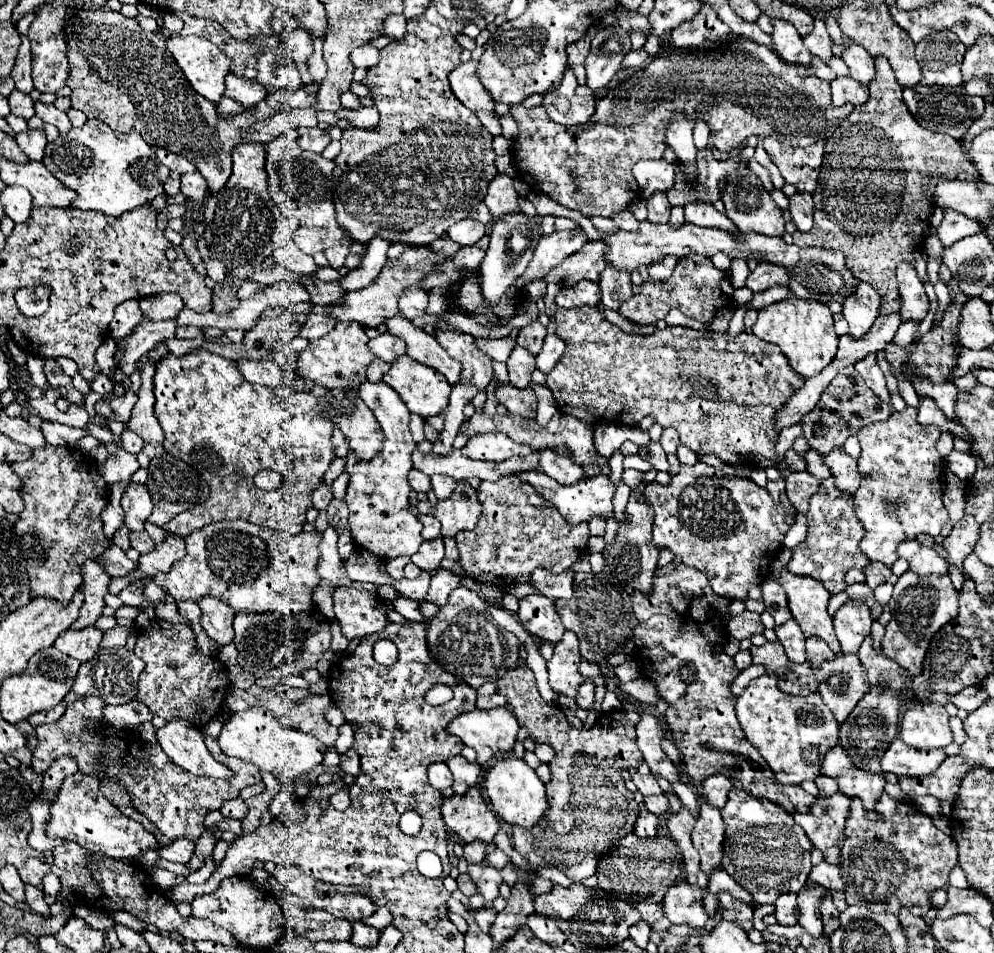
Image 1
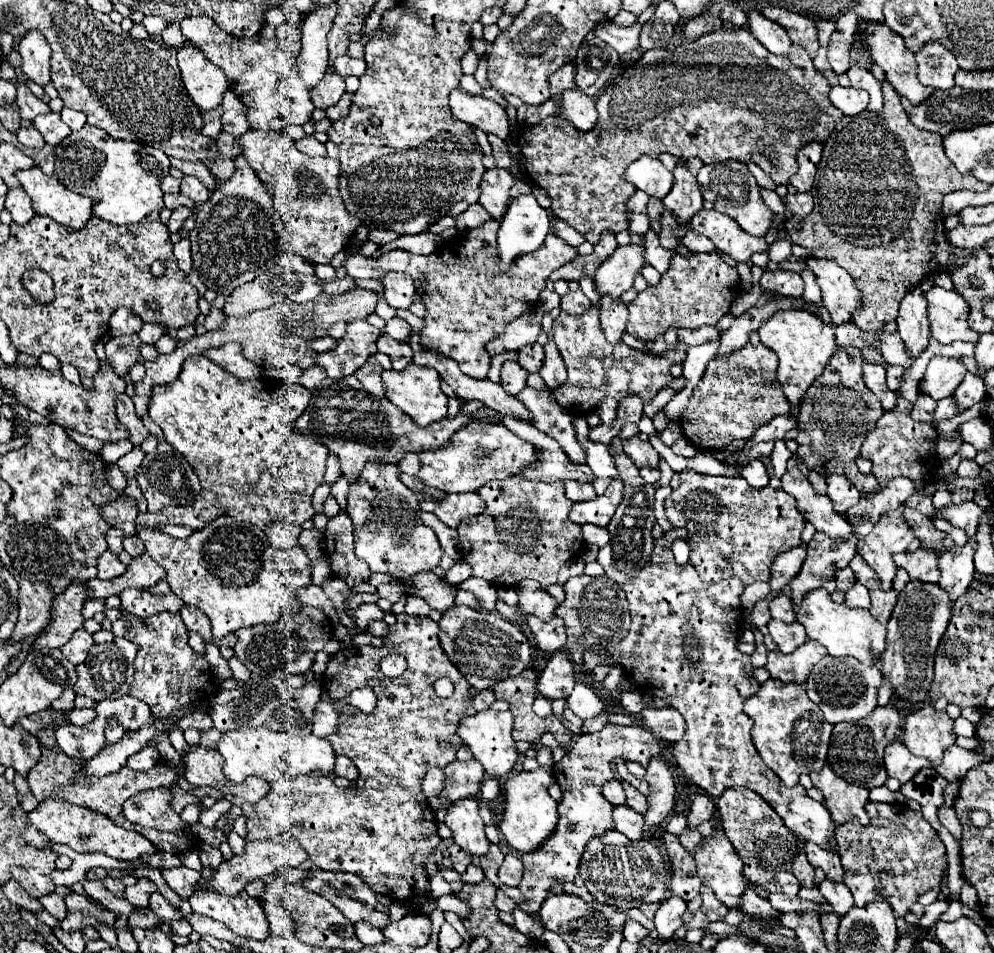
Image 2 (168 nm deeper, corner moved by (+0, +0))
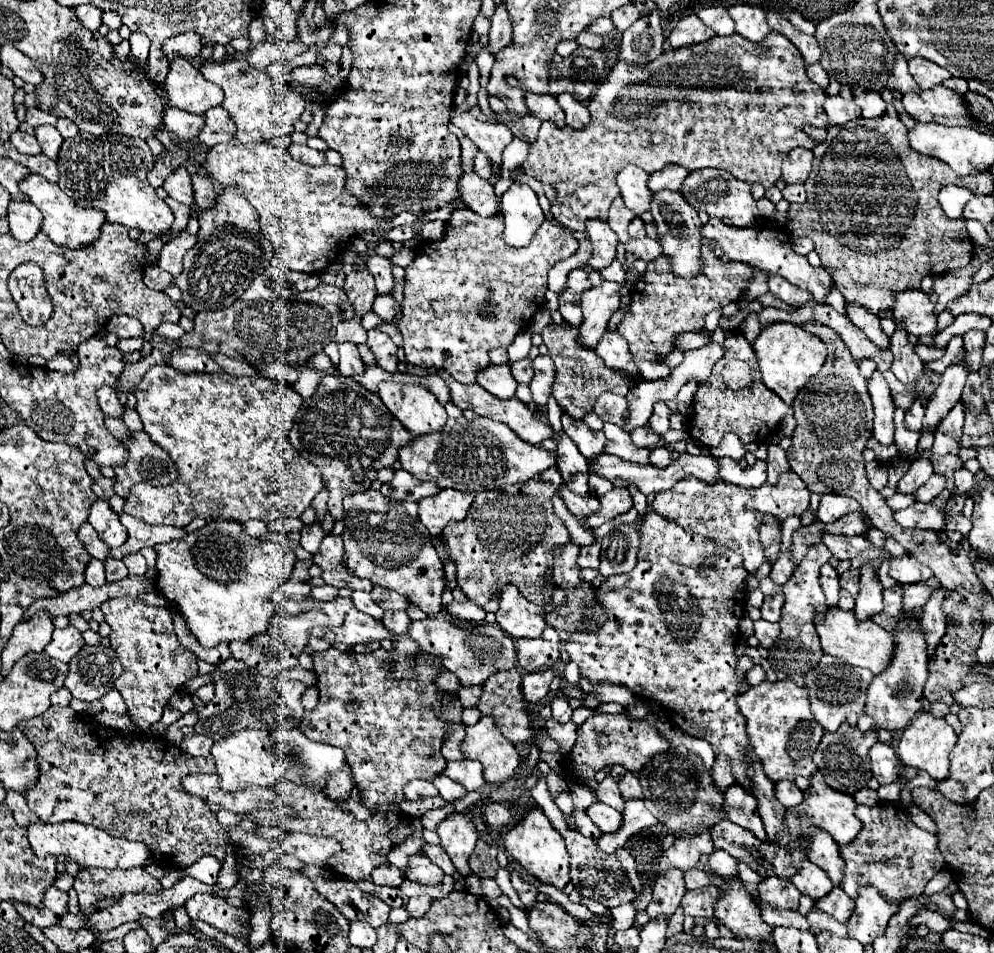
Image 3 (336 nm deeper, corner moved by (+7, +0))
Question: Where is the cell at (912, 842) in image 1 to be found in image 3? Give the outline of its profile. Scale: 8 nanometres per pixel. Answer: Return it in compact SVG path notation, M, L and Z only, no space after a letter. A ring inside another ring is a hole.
M857 805L855 817L861 821L863 829L859 831L855 841L839 849L845 861L843 891L855 899L859 885L873 885L885 901L895 905L905 899L923 895L927 881L945 867L943 855L937 849L937 837L915 827L907 819L905 807L901 805Z

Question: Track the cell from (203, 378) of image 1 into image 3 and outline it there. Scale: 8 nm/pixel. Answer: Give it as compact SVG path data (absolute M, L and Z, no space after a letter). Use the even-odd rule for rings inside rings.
M155 365L151 367L143 379L137 385L137 413L143 421L143 431L157 443L161 445L161 449L175 461L177 467L177 481L173 481L171 485L166 487L152 487L152 485L141 483L141 485L133 485L129 495L125 497L125 507L123 511L131 517L137 517L149 525L173 525L173 527L185 527L189 525L195 517L223 517L223 519L235 519L239 523L245 523L249 519L259 519L265 523L271 523L275 519L283 519L283 517L301 517L301 513L311 505L309 501L309 461L305 461L289 443L289 431L293 427L293 419L295 413L299 411L303 399L301 395L291 387L291 385L273 385L273 381L265 381L263 377L233 377L227 373L197 373L197 375L179 375L173 373L173 369L169 369L167 365Z

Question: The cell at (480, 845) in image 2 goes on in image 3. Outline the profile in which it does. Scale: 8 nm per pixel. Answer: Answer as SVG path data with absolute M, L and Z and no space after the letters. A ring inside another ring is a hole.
M453 813L445 821L437 825L437 833L441 837L443 851L451 857L455 869L467 877L471 873L469 869L469 857L477 843L475 825L471 823L471 815L467 813Z

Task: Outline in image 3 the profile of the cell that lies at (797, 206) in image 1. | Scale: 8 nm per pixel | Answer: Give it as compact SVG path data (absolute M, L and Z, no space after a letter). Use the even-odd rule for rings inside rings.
M787 185L783 189L783 199L787 199L789 203L805 203L805 199L807 199L805 187L803 185Z

